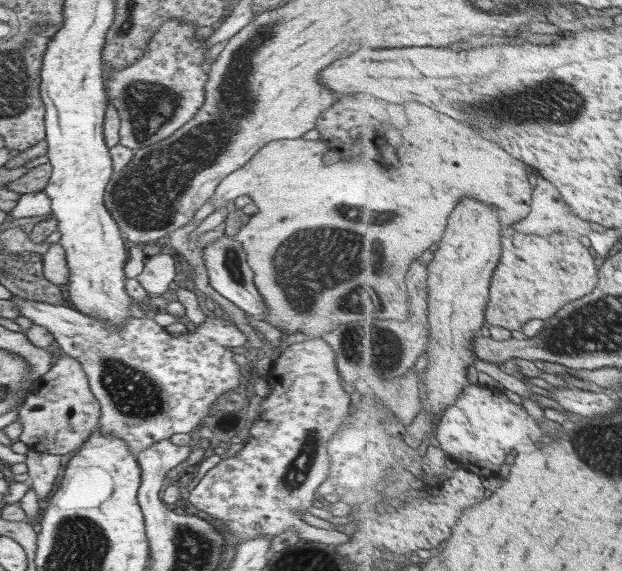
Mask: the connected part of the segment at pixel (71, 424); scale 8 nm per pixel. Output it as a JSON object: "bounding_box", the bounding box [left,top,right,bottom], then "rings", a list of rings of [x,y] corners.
{"bounding_box":[17,355,100,455],"rings":[[[68,355],[53,360],[50,370],[33,380],[20,404],[17,421],[21,424],[21,433],[18,440],[36,452],[62,455],[78,448],[95,432],[100,421],[99,404],[78,362]]]}

